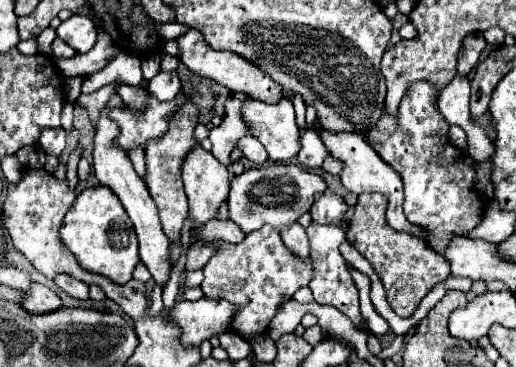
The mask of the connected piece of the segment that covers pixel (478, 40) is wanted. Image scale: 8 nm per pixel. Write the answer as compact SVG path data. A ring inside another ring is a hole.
M480 32L464 38L460 54L458 54L458 76L466 76L474 68L474 64L478 62L478 56L480 56L484 46L486 46L486 40Z

